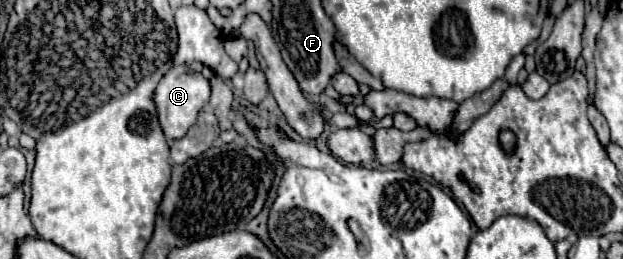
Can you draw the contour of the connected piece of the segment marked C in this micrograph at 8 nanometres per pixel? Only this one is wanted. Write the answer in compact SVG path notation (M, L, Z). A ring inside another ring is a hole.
M173 66L163 76L163 80L155 90L155 104L159 110L159 122L167 140L179 140L187 134L187 130L197 122L197 114L201 112L201 108L209 102L209 94L211 94L209 80L203 74L193 72L191 68Z

